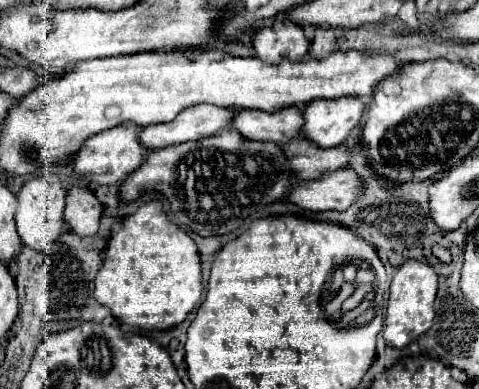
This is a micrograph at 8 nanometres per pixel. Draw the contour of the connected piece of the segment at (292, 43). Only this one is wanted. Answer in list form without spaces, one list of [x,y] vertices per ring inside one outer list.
[[[274,22],[258,30],[254,50],[262,62],[282,62],[282,58],[304,58],[310,50],[310,42],[304,36],[302,26],[292,22]]]

